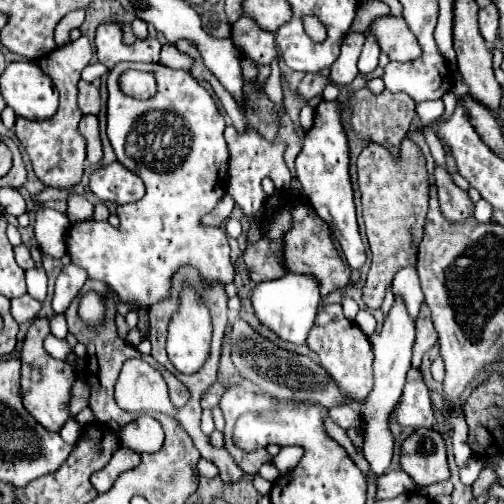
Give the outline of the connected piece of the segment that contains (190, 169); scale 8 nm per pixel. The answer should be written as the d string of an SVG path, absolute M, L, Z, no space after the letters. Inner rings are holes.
M120 62L116 64L110 72L108 72L108 128L106 128L106 134L108 134L108 140L116 152L116 158L120 164L124 164L126 168L134 168L134 172L142 178L144 186L146 186L146 194L142 200L134 202L134 204L126 204L126 206L118 206L118 216L120 216L120 228L112 228L108 222L96 222L96 220L88 220L88 222L78 222L78 224L72 224L70 230L68 230L68 236L66 236L66 246L68 246L68 252L72 256L72 264L78 264L82 266L86 272L88 272L88 278L92 280L102 280L102 282L108 282L120 296L122 302L128 302L132 306L132 310L142 310L142 308L150 308L154 302L162 300L164 296L168 296L168 290L170 290L170 278L172 274L178 270L178 266L182 264L192 264L196 266L202 276L208 280L208 282L232 282L234 280L234 266L232 266L232 260L230 260L230 246L228 246L228 238L226 234L220 230L220 228L208 228L208 226L202 226L200 224L200 218L204 214L208 214L210 210L214 210L214 206L218 204L218 200L226 194L226 188L228 188L228 146L226 146L226 140L224 140L224 116L218 112L212 96L208 94L208 90L190 76L190 72L186 70L172 70L172 68L166 68L162 64L132 64L132 62ZM126 70L144 70L144 72L154 72L156 74L156 80L158 80L158 92L152 100L134 100L130 96L124 96L120 86L118 86L118 76Z

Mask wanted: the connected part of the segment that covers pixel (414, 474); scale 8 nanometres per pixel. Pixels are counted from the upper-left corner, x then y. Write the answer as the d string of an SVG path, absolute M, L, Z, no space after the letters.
M420 428L402 442L400 466L418 486L430 486L450 478L446 442L438 430Z

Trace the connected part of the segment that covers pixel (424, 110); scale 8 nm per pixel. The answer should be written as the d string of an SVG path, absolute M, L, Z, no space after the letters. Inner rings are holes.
M430 100L430 102L418 102L416 112L422 118L422 126L428 126L434 118L440 118L444 114L444 102L442 100Z

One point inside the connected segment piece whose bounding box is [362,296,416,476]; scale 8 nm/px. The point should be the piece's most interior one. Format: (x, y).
(392, 347)

